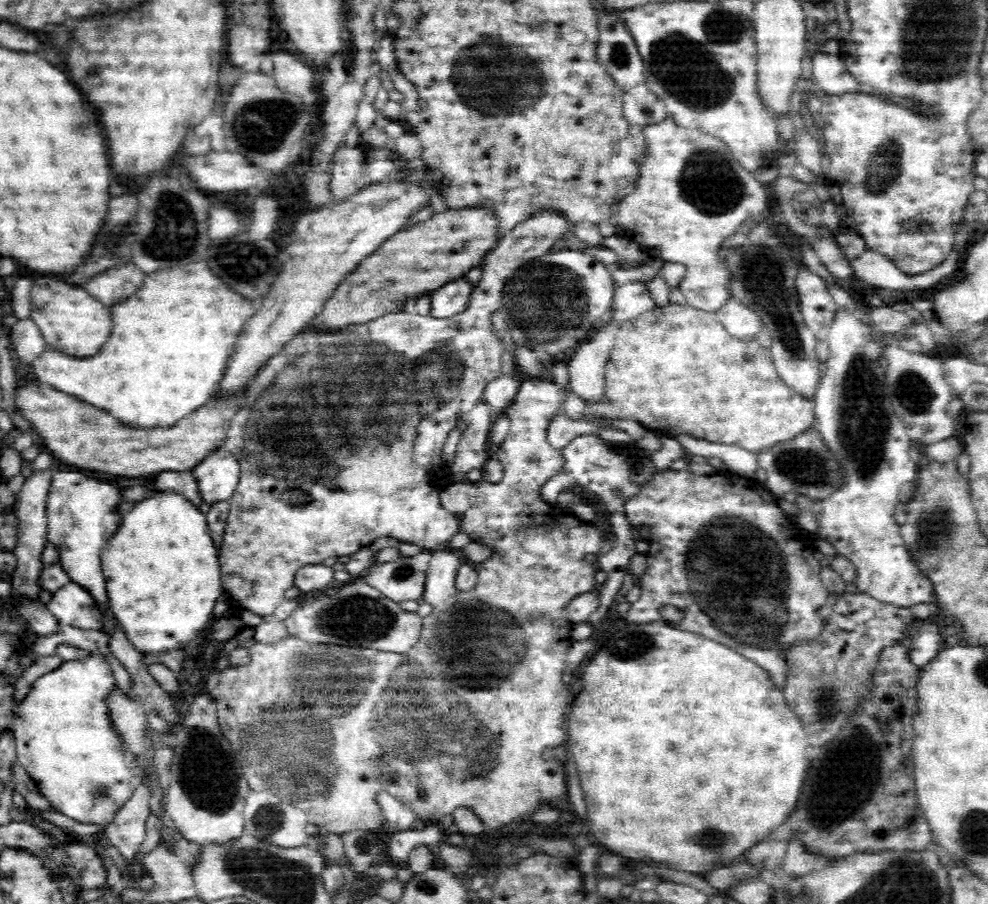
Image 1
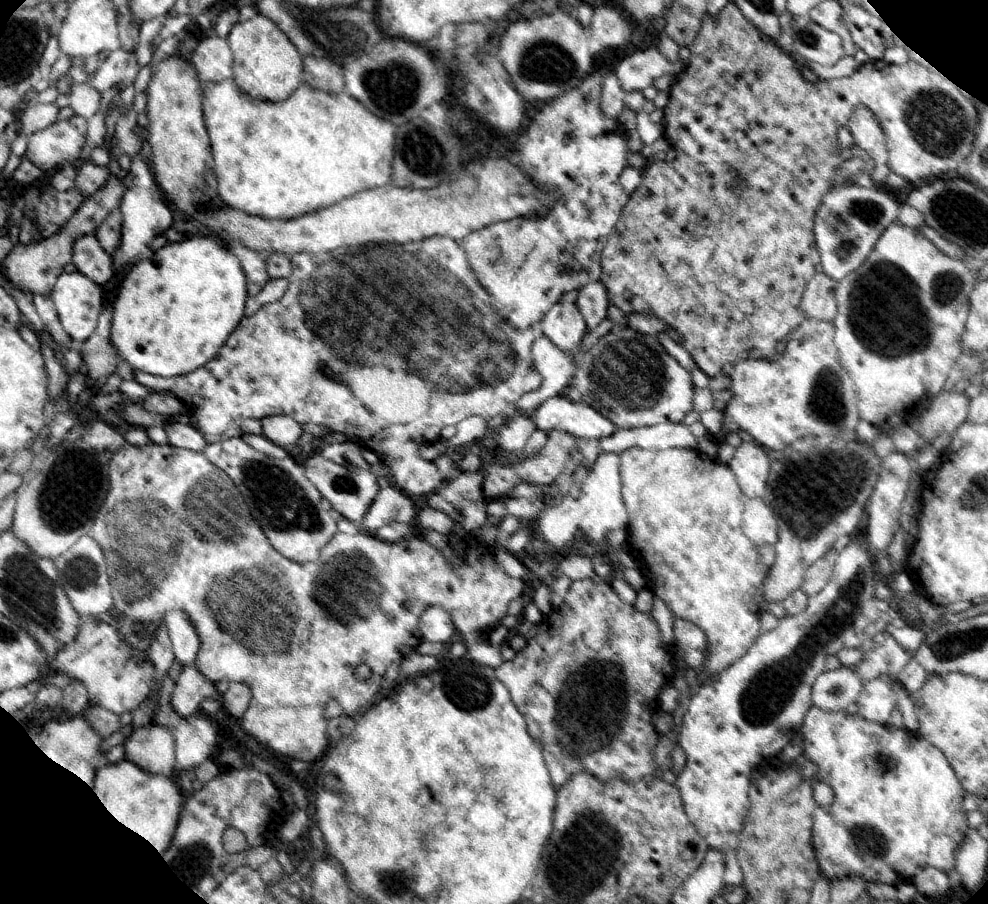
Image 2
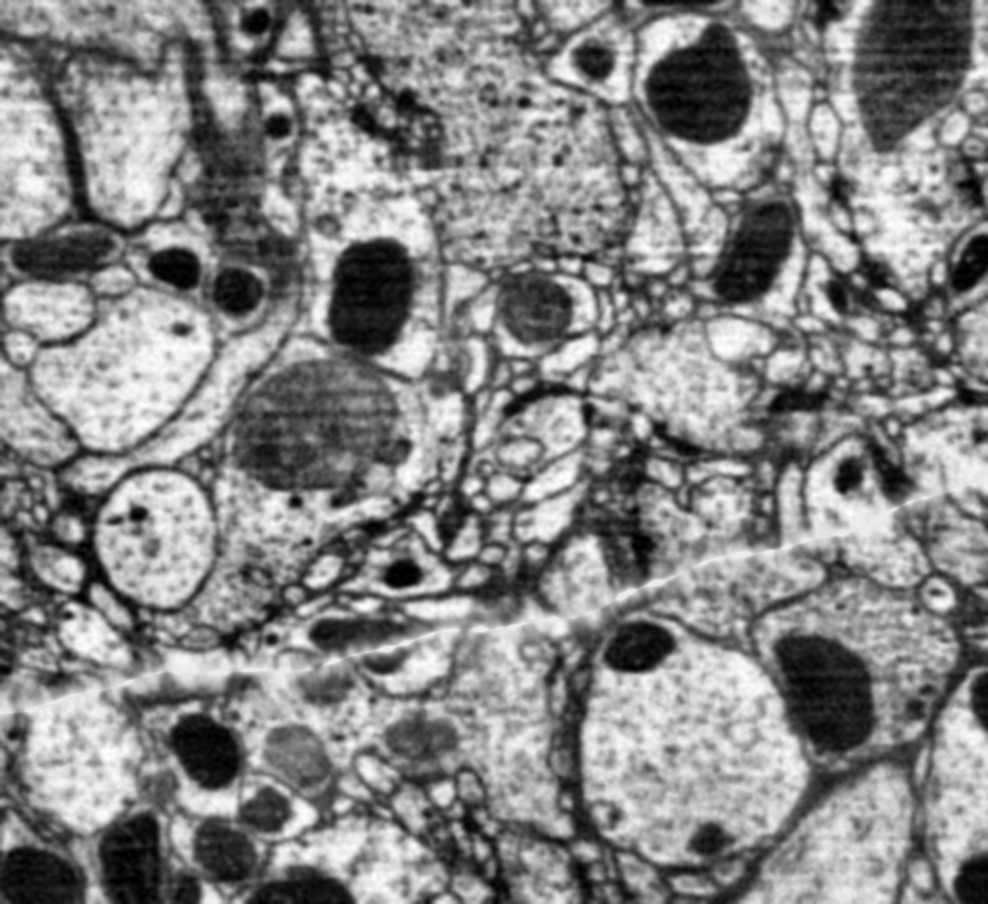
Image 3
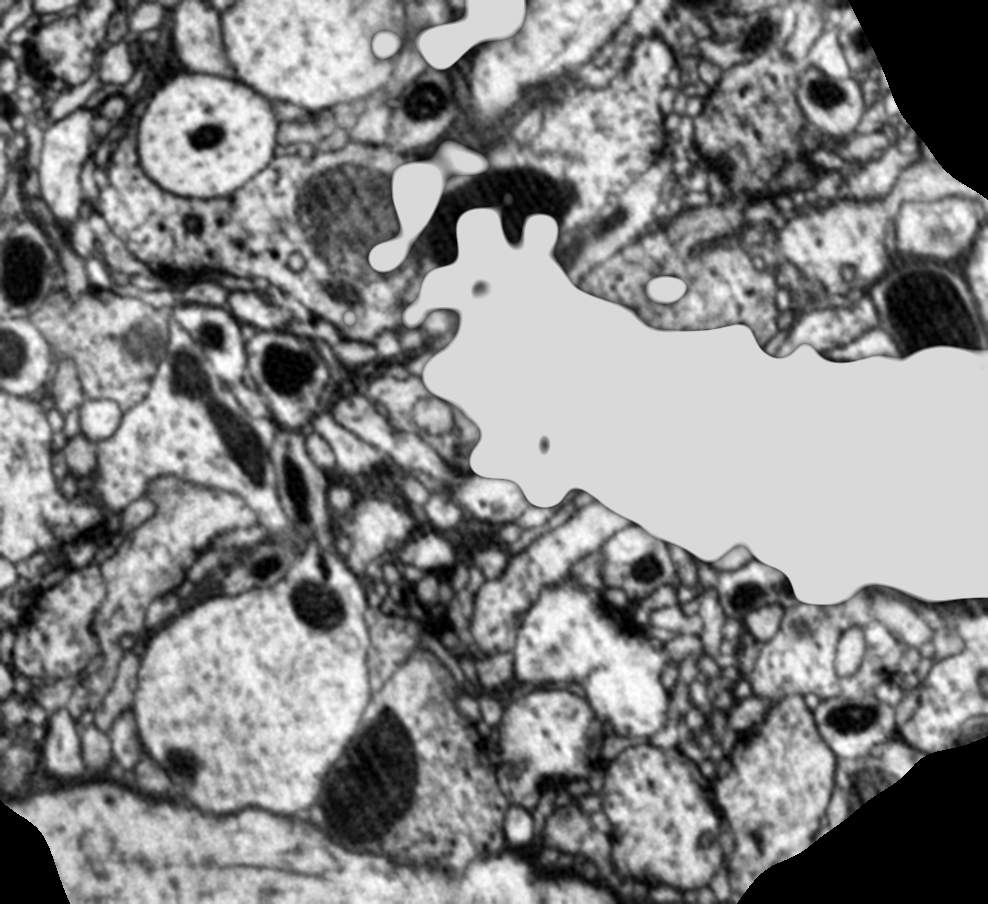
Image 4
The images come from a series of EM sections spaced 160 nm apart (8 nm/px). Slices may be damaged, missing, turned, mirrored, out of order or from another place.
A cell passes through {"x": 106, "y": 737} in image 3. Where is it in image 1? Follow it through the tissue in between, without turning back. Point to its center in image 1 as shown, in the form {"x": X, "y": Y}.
{"x": 64, "y": 736}

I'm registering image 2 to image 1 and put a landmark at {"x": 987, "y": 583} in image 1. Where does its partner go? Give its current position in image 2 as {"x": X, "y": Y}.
{"x": 777, "y": 877}

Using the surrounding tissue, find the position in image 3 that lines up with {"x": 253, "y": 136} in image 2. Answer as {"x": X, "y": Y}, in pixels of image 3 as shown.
{"x": 98, "y": 376}

